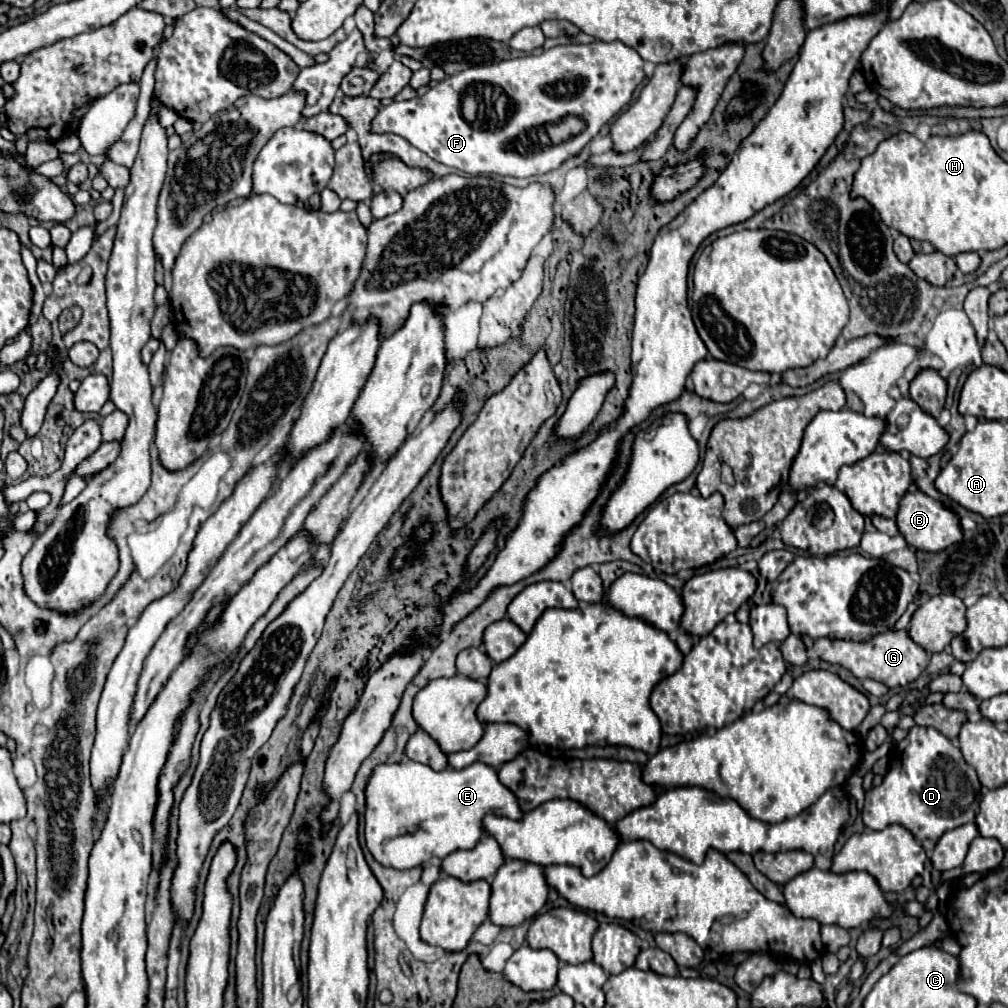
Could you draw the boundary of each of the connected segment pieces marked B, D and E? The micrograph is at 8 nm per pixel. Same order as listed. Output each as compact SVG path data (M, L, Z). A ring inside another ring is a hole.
M908 491L900 499L900 509L896 515L896 525L900 535L906 539L906 543L918 551L928 551L928 553L938 553L952 543L958 543L962 539L962 529L960 529L960 519L946 509L940 501L934 501L932 497L924 495L922 491Z
M914 725L904 739L904 749L894 753L882 785L866 793L862 819L866 827L876 831L898 823L906 827L916 841L936 841L946 831L974 821L980 803L980 789L976 771L964 761L958 747L936 729Z
M402 759L400 763L374 767L364 793L366 793L366 815L364 815L366 847L380 865L394 869L412 869L432 857L444 859L452 851L472 849L478 843L478 839L484 835L482 819L488 813L508 819L522 817L518 799L512 795L512 791L508 791L508 787L500 783L496 769L484 763L472 763L460 771L452 767L444 771L434 771L428 765Z

